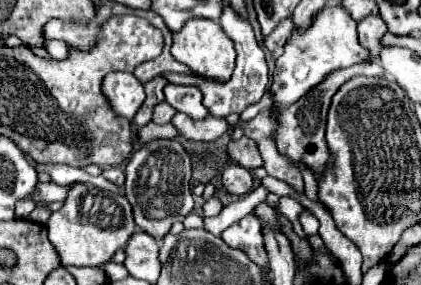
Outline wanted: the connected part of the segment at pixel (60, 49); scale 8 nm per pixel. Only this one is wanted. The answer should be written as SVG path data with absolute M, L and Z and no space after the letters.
M45 40L43 50L47 50L47 54L53 58L65 58L69 52L67 44L63 40Z

